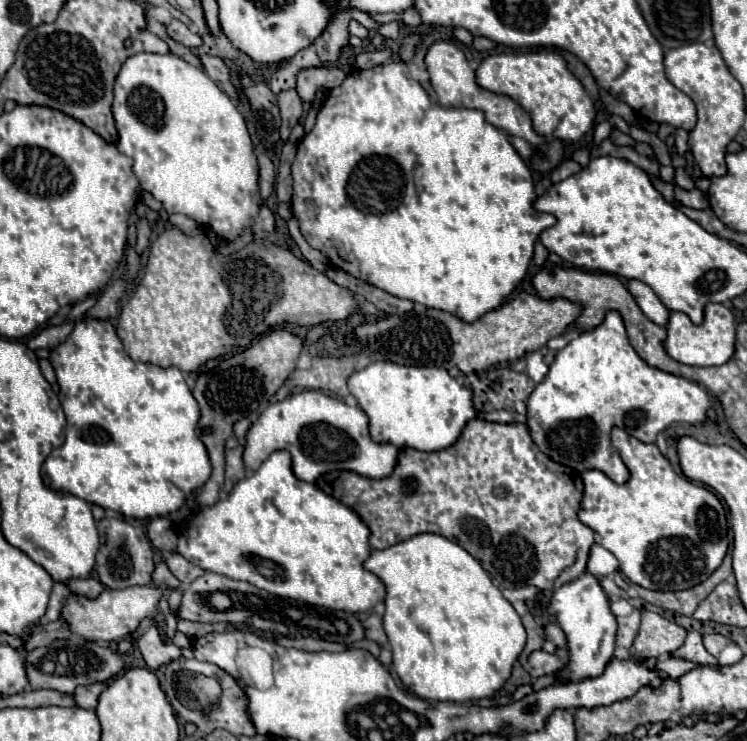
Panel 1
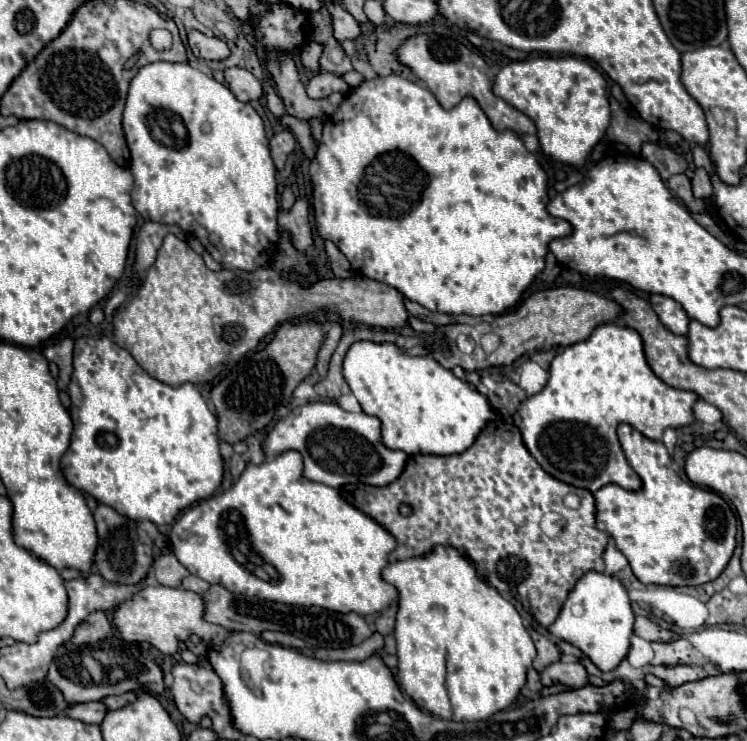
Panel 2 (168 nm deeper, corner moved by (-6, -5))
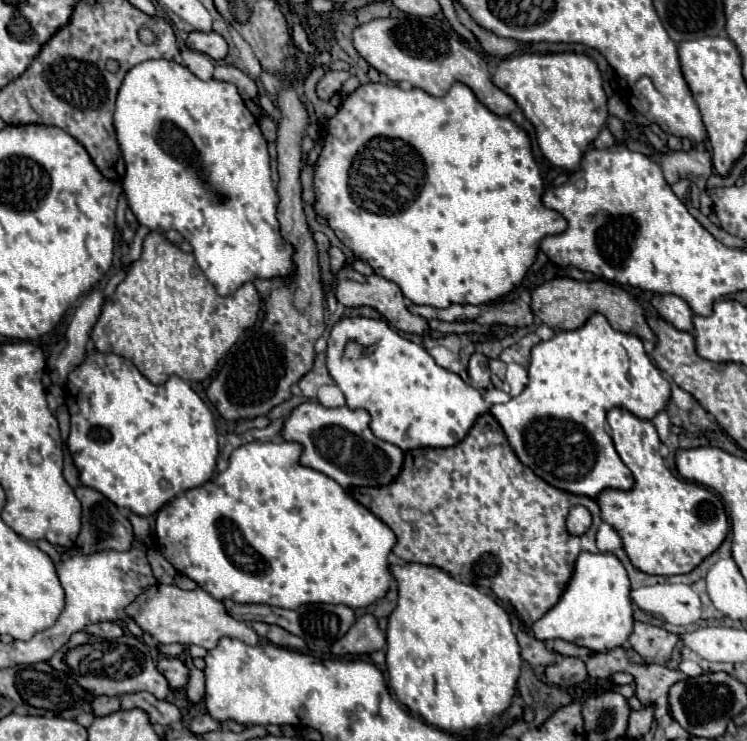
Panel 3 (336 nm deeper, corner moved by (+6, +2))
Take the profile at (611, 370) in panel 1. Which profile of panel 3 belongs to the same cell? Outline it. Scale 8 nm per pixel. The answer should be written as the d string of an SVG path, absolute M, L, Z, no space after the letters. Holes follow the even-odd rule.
M594 314L582 328L572 332L556 332L552 340L536 344L532 348L528 378L530 382L522 394L490 408L494 418L504 428L504 434L520 462L532 468L534 474L548 484L572 494L596 498L604 488L630 490L634 486L634 478L614 450L612 438L604 430L606 414L620 406L640 420L652 420L668 406L670 400L670 382L652 364L642 340L634 334L614 330L602 314Z

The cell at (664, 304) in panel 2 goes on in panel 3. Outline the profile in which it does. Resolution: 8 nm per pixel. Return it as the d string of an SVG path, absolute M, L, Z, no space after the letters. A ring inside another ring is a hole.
M654 294L650 302L666 322L676 326L676 330L692 332L692 310L682 298L674 294Z

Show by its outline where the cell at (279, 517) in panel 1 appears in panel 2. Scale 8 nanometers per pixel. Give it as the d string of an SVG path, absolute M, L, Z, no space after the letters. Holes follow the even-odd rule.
M284 451L272 459L266 459L264 463L256 465L256 463L248 463L244 473L240 475L240 479L224 493L214 495L210 499L204 499L200 503L196 503L196 507L192 505L190 509L186 509L172 525L172 531L168 535L170 545L172 545L172 553L176 555L176 559L196 577L212 583L212 585L222 585L224 589L228 589L230 593L236 595L246 595L246 597L258 597L264 601L276 601L276 603L284 603L284 605L314 605L314 607L322 607L322 609L332 609L338 613L358 613L358 615L370 615L370 613L378 613L382 609L386 609L392 601L398 599L398 591L394 585L386 583L382 579L382 569L388 565L388 555L396 549L396 539L380 525L376 523L372 517L368 517L366 513L362 513L360 509L352 507L350 503L346 503L340 493L324 483L314 483L308 481L302 475L302 455L298 451Z

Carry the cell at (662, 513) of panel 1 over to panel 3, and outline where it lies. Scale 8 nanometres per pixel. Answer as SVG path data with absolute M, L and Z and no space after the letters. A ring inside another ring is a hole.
M624 408L608 412L608 424L612 428L612 440L622 462L634 476L632 490L602 490L596 496L600 516L604 522L612 522L624 538L624 550L640 572L646 574L688 574L704 558L708 558L726 538L728 524L726 512L716 492L704 486L676 478L660 456L660 440L650 420L640 420Z

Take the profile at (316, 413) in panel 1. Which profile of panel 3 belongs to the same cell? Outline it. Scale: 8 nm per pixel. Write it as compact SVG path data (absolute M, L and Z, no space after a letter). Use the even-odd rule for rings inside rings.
M304 402L296 406L284 426L280 436L288 442L298 442L304 446L300 464L310 466L340 486L386 486L390 484L404 462L404 452L380 438L376 438L370 428L370 414L366 410L350 410L342 408L326 408L320 402Z

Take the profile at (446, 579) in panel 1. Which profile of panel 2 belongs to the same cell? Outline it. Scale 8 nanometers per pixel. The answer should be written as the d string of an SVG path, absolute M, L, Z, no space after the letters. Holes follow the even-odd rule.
M440 547L432 549L428 557L414 557L408 561L390 563L382 571L382 577L388 583L392 583L400 593L396 631L394 631L398 649L396 681L402 692L410 695L420 709L452 721L486 721L494 713L506 709L518 697L520 689L526 683L526 671L536 657L536 647L528 631L524 629L522 617L518 615L514 605L498 595L498 591L492 589L488 583L476 577L472 561L460 557L456 549Z

